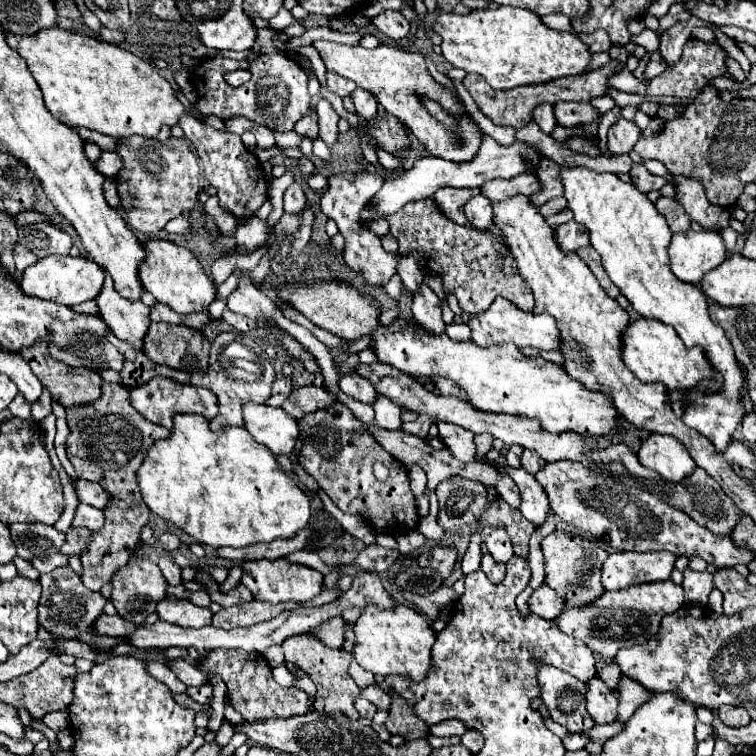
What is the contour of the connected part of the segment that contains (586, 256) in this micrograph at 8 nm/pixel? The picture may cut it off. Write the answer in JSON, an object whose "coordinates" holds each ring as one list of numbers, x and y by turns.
{"coordinates":[[586,246,586,248,580,248,580,250,576,250,576,254,588,264,588,268,594,272,594,276,600,280,600,286,606,290,606,294,610,296,610,298,618,298,620,296,620,290,612,284,612,280,608,278,608,274,606,274,606,270,602,268,602,262,600,262,600,254,592,248,592,246]]}

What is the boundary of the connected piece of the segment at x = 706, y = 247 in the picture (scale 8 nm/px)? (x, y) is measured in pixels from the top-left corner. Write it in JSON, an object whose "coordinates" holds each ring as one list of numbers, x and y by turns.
{"coordinates":[[682,232,674,234,670,242,670,268,682,282,700,284,706,272,726,260,722,236,716,232]]}

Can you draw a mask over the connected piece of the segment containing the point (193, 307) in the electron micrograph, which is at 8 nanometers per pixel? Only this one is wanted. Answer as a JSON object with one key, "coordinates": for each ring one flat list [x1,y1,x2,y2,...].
{"coordinates":[[154,238,144,244,146,248,146,260,140,264,140,280,142,286,162,304,170,306,178,314,194,314,204,312,214,300,216,300,216,284,210,280,210,276,204,272,198,258,184,246,176,246,170,240]]}

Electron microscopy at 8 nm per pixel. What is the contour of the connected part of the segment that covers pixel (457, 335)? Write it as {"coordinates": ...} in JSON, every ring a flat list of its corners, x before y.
{"coordinates":[[450,324,450,326,446,326,446,334,452,340,468,340,470,338,470,328,466,324]]}

